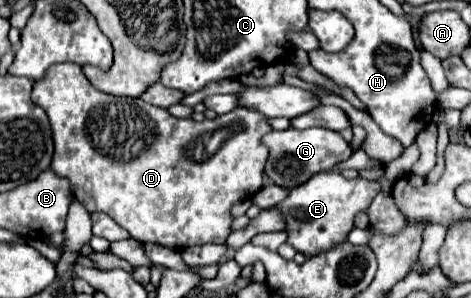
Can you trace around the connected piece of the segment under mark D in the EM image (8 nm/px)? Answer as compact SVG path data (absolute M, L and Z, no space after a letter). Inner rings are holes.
M74 63L52 65L46 71L46 77L34 81L32 101L46 111L50 121L54 137L54 157L50 169L70 181L74 197L88 209L88 213L102 211L114 217L114 221L118 221L118 225L122 225L122 229L126 229L130 237L140 243L156 243L174 251L190 245L224 243L230 235L230 207L238 201L250 199L262 189L268 149L260 143L260 139L272 129L266 123L266 117L256 111L236 107L226 115L204 119L200 123L194 119L176 119L166 109L146 105L142 99L120 97L118 101L118 97L94 89L82 69ZM122 127L132 127L128 139L148 141L146 147L140 153L134 153L128 161L124 159L124 147L116 149ZM222 131L224 137L220 147L206 153L208 137Z

